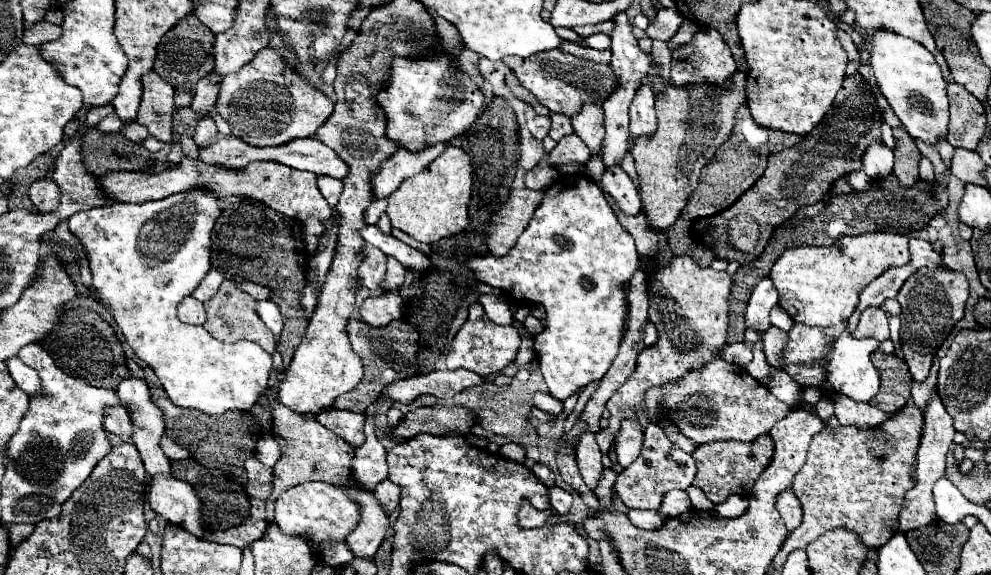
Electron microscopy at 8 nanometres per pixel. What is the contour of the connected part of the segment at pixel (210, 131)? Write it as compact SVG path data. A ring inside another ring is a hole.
M208 116L208 118L202 118L202 122L198 122L196 126L196 134L194 134L194 142L198 148L210 144L214 138L216 138L218 130L216 130L216 124L214 120Z

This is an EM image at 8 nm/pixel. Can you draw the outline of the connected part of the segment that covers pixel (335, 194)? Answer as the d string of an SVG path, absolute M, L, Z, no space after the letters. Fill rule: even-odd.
M318 176L318 188L320 188L322 196L328 200L330 208L334 208L342 194L342 180L332 178L332 176Z

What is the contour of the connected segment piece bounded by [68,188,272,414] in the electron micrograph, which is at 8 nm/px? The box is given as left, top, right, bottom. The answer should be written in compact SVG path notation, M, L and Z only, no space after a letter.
M192 188L156 202L100 206L72 214L68 218L70 232L82 238L84 248L88 252L92 284L98 290L90 292L90 296L104 302L110 308L116 324L126 336L126 342L134 348L138 358L142 358L156 372L168 398L176 406L194 408L204 414L222 414L226 410L250 410L250 406L258 400L260 392L264 392L264 388L268 386L268 378L272 372L272 354L268 354L258 344L248 340L224 344L212 338L204 326L184 324L176 316L178 302L184 296L192 294L210 270L210 236L218 216L222 214L220 202L222 200L210 190Z

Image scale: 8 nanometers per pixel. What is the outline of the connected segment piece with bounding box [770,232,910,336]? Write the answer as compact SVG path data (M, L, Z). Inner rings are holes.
M866 232L860 236L842 236L838 244L832 246L798 246L788 248L772 266L770 278L780 294L778 306L784 308L794 322L802 322L808 326L834 326L836 336L842 332L842 320L852 314L858 304L858 296L862 288L872 282L876 276L886 272L892 266L904 266L910 262L908 254L908 236L892 234L892 232Z

